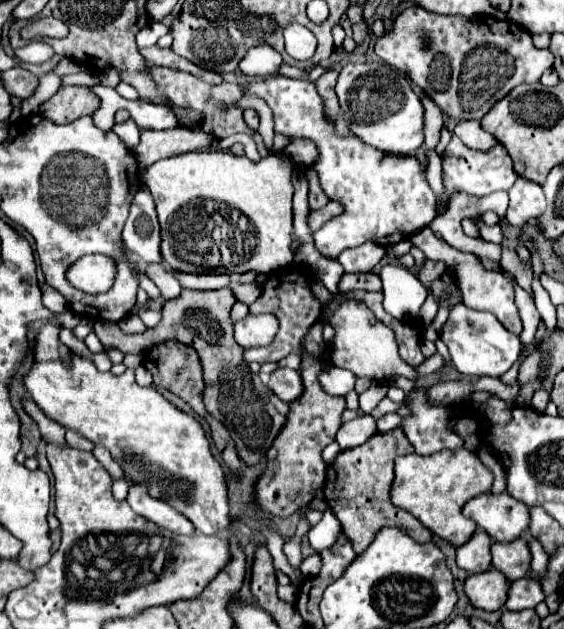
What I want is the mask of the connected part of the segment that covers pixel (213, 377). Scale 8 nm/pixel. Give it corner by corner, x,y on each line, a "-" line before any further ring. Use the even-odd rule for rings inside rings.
182,289
180,297
164,303
162,319
154,329
148,329
142,335
126,335
120,331
116,323
96,321
94,333
102,341
104,349
118,349
122,353
140,351
140,341
136,337
150,337
150,349
154,343
162,343
168,339
180,341
196,349
202,371
204,371
206,411
230,431
230,437
236,443
238,457
246,465
258,465
266,457
280,429
284,427
284,421
288,415
288,403
282,403
268,387
258,385
260,383
258,375
252,377
252,371
242,363
242,349
234,341
232,321
230,321
230,307
234,301
236,299
232,295
222,297
216,291
-
206,317
220,317
220,319
206,319

